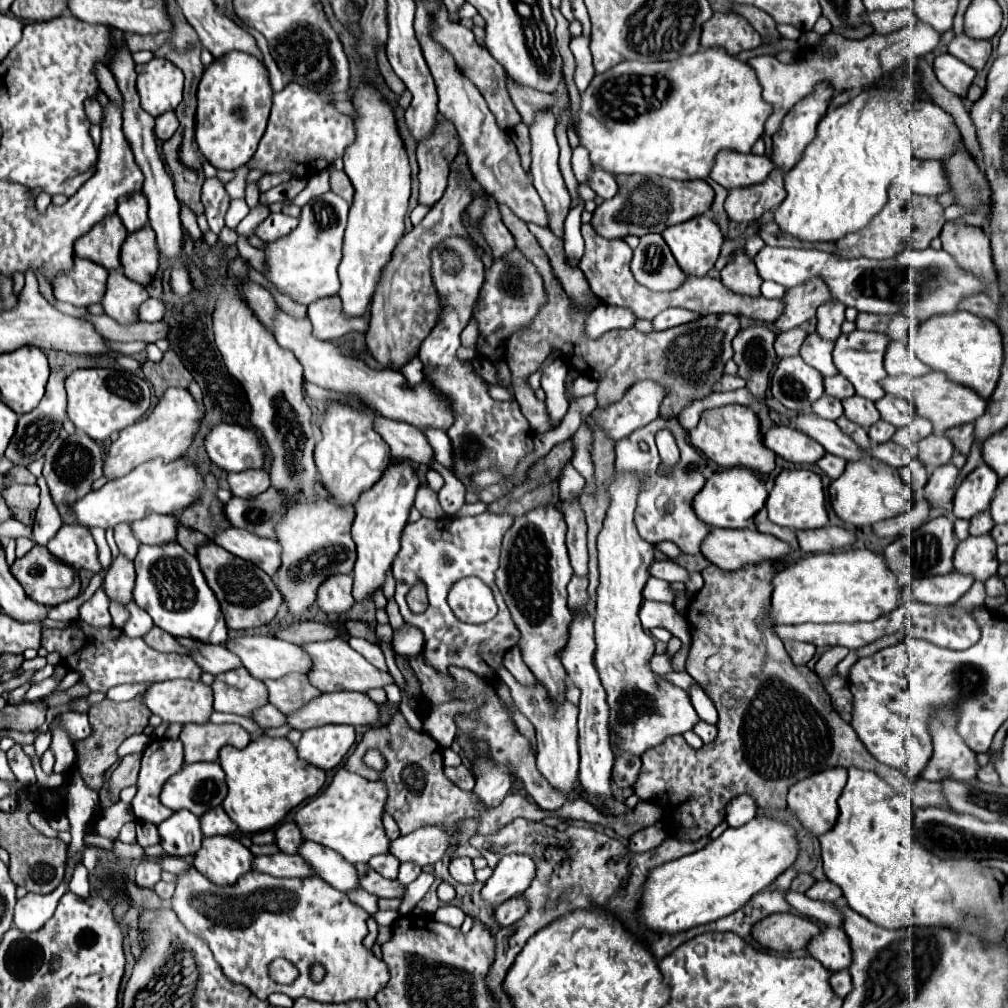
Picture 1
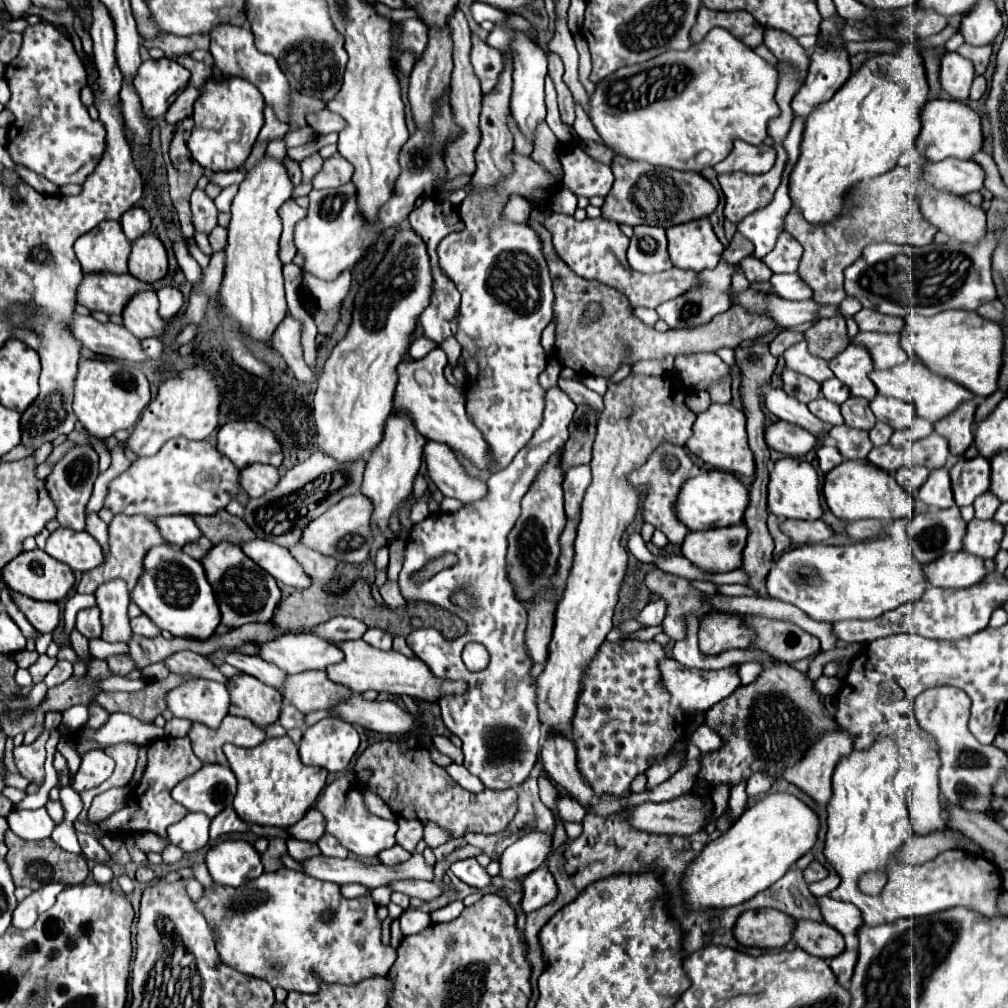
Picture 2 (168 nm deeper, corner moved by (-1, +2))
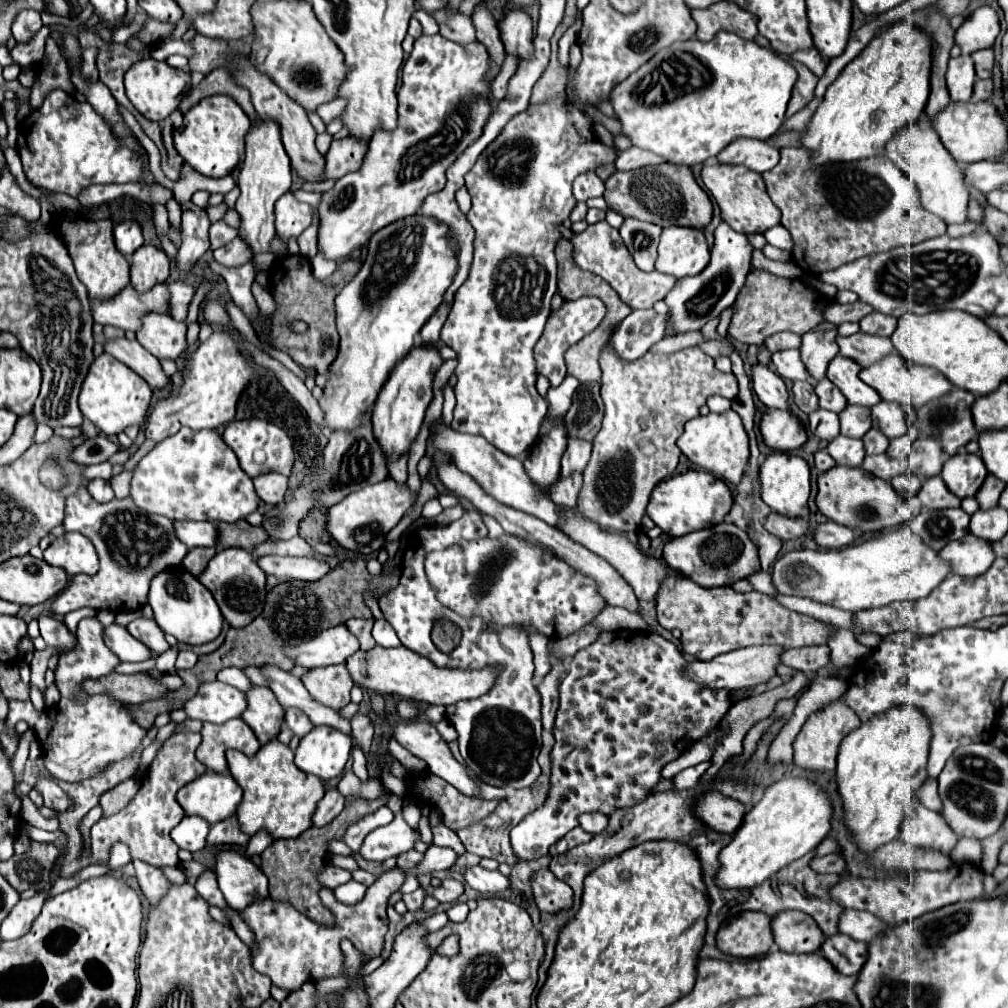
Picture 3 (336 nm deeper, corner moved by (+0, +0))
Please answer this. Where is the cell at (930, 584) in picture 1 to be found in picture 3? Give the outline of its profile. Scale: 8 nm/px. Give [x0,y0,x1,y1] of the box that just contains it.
[939,533,995,577]

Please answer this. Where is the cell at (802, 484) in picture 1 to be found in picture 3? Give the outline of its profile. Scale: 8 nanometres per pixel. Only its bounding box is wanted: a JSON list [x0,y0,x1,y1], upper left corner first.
[759,453,809,517]

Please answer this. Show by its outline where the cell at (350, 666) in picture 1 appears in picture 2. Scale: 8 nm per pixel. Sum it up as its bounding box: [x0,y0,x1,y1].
[326,639,466,701]

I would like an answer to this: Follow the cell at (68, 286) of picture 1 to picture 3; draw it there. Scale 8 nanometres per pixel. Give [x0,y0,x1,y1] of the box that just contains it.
[93,283,169,331]

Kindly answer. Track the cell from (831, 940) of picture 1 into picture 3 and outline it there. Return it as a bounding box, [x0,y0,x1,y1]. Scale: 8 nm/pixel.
[771,911,825,953]

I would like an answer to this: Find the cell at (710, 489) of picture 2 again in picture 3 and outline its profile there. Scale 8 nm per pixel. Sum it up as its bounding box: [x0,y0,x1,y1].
[647,471,733,537]

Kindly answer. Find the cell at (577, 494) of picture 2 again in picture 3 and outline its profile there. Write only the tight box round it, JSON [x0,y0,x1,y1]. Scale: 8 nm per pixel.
[561,437,591,475]

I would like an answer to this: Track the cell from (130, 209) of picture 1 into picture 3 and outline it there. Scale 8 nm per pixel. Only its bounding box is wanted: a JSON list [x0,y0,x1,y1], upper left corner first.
[113,219,143,259]

